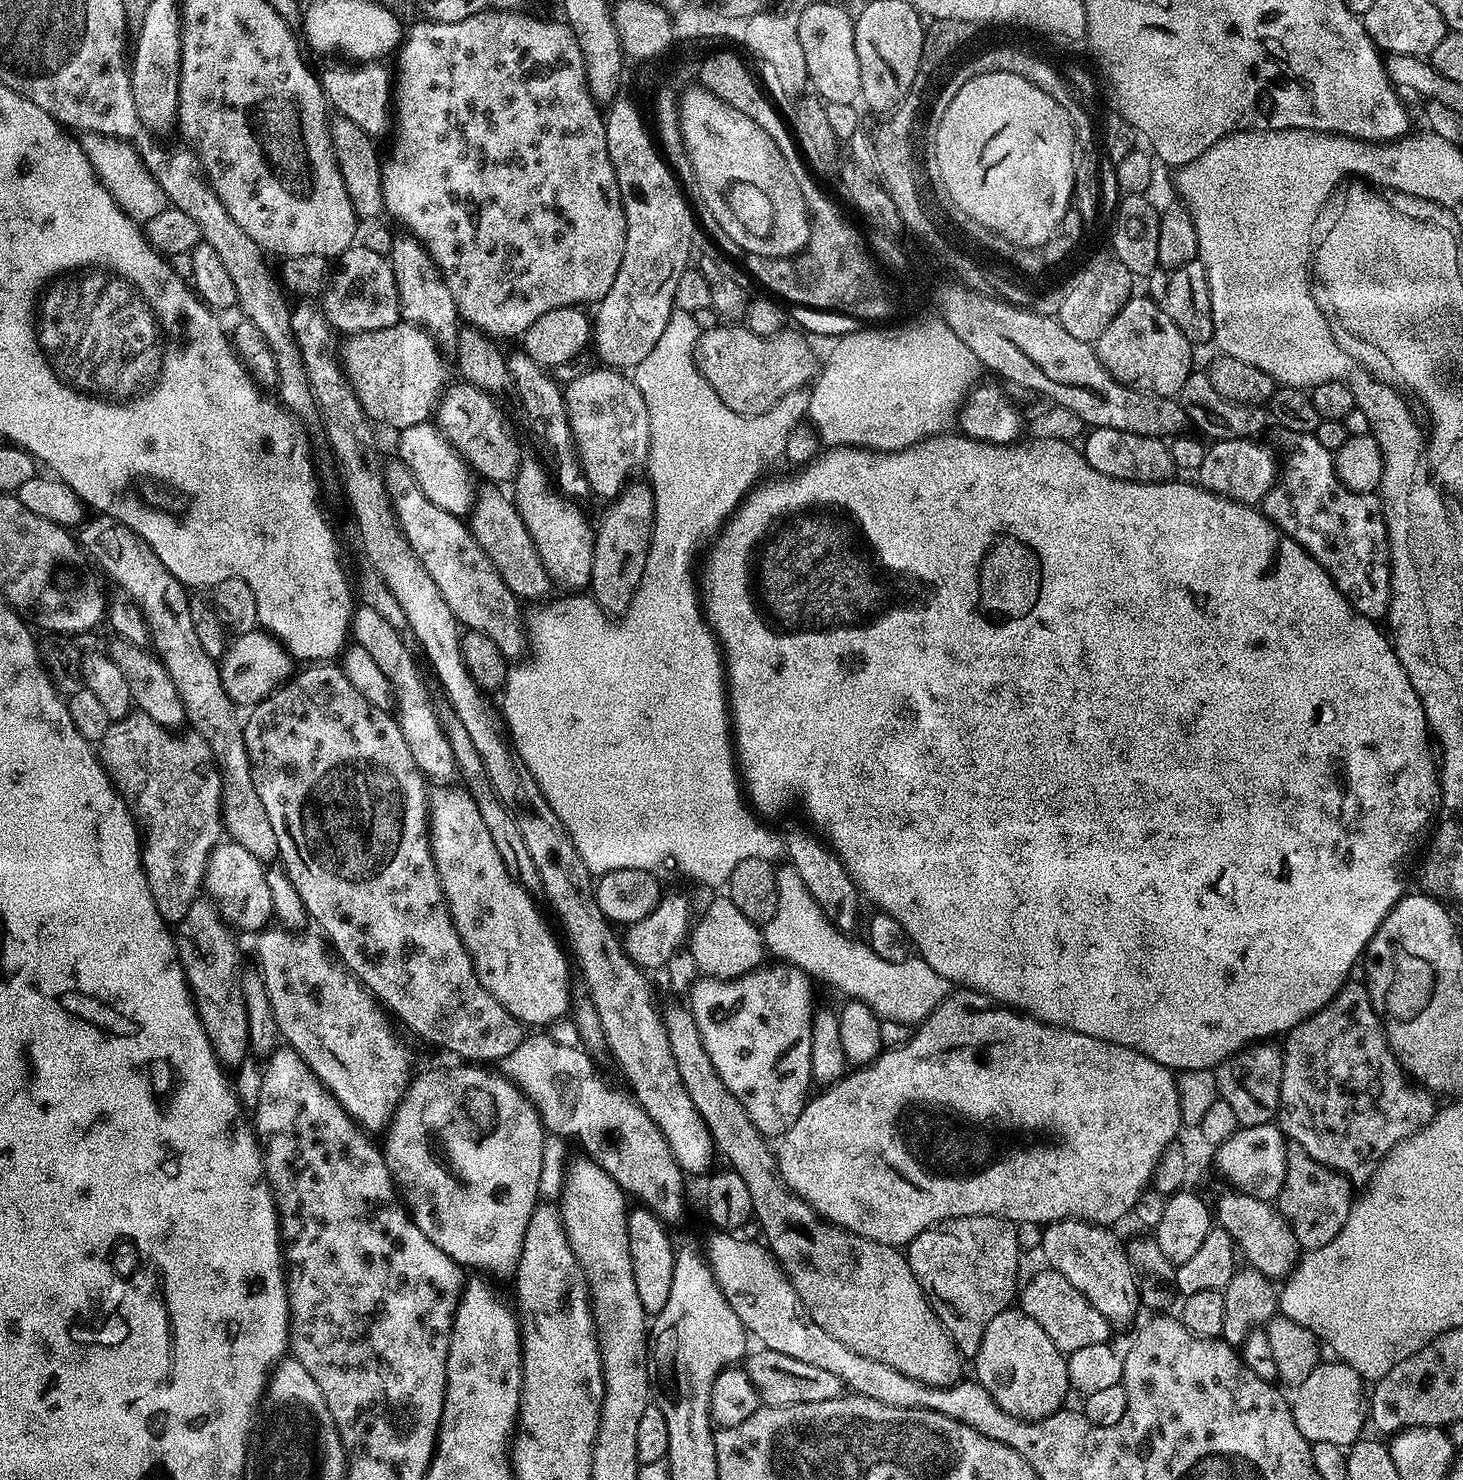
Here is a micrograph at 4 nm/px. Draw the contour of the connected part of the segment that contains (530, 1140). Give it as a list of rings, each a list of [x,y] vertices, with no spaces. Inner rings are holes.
[[[460,1066],[464,1068],[432,1068],[429,1072],[424,1072],[420,1077],[417,1075],[415,1079],[409,1083],[407,1091],[404,1092],[403,1098],[400,1099],[400,1105],[396,1107],[396,1113],[392,1116],[390,1125],[386,1130],[388,1138],[385,1144],[382,1144],[382,1155],[384,1157],[384,1165],[388,1167],[388,1172],[392,1175],[392,1183],[402,1193],[403,1203],[406,1205],[407,1211],[410,1213],[413,1222],[418,1226],[418,1230],[422,1230],[422,1234],[426,1234],[426,1238],[430,1238],[430,1242],[434,1242],[434,1246],[438,1246],[438,1250],[442,1250],[450,1257],[450,1259],[456,1261],[461,1266],[467,1266],[470,1264],[476,1266],[478,1270],[484,1270],[480,1268],[508,1268],[508,1270],[515,1269],[516,1261],[520,1258],[520,1251],[522,1250],[522,1242],[524,1241],[524,1234],[526,1232],[526,1226],[528,1225],[528,1217],[531,1216],[533,1208],[538,1203],[538,1197],[540,1196],[540,1175],[544,1172],[544,1154],[546,1151],[546,1145],[544,1145],[544,1136],[546,1137],[546,1129],[540,1119],[540,1114],[532,1104],[531,1100],[524,1095],[523,1088],[519,1084],[513,1082],[504,1074],[503,1071],[497,1070],[497,1072],[491,1072],[491,1067],[488,1066]]]

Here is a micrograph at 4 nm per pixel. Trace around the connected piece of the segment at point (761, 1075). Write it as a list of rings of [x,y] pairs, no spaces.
[[[764,966],[730,980],[697,979],[690,989],[691,996],[690,1014],[702,1034],[702,1042],[706,1046],[706,1054],[710,1054],[710,1062],[714,1062],[714,1070],[718,1070],[722,1082],[726,1082],[730,1094],[742,1102],[754,1126],[765,1138],[783,1137],[804,1109],[808,1075],[814,1072],[809,1030],[810,1009],[804,1005],[804,996],[799,986],[788,984],[782,973]]]

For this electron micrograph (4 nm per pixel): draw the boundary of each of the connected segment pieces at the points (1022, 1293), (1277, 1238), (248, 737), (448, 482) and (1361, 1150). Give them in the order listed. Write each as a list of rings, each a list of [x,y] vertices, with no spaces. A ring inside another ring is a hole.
[[[1043,1270],[1036,1272],[1028,1280],[1028,1285],[1021,1287],[1018,1292],[1019,1311],[1025,1312],[1054,1342],[1054,1346],[1061,1352],[1067,1354],[1074,1350],[1082,1350],[1082,1346],[1098,1346],[1099,1344],[1109,1343],[1108,1327],[1110,1321],[1107,1316],[1102,1315],[1097,1308],[1066,1278],[1062,1278],[1060,1272]],[[1024,1288],[1024,1289],[1023,1289]]]
[[[1229,1190],[1220,1201],[1214,1204],[1214,1220],[1219,1227],[1230,1234],[1236,1244],[1239,1255],[1246,1259],[1247,1267],[1257,1268],[1269,1278],[1287,1277],[1296,1265],[1298,1259],[1298,1245],[1290,1226],[1284,1220],[1279,1207],[1269,1201],[1250,1197],[1244,1191]]]
[[[320,662],[315,666],[305,667],[308,668],[305,672],[297,671],[291,678],[277,684],[268,696],[253,704],[247,713],[248,720],[246,716],[242,724],[254,790],[258,790],[258,798],[262,798],[262,807],[266,809],[266,818],[270,818],[274,838],[278,838],[279,863],[290,882],[294,882],[298,898],[302,898],[309,917],[321,928],[319,931],[334,949],[339,963],[363,984],[397,1021],[400,1019],[410,1031],[417,1032],[422,1039],[429,1040],[432,1044],[441,1044],[446,1051],[461,1056],[464,1059],[461,1061],[503,1062],[523,1042],[526,1028],[492,997],[490,990],[486,990],[482,982],[478,982],[474,962],[452,921],[442,882],[438,878],[436,862],[432,857],[432,837],[428,830],[430,792],[427,787],[424,789],[426,777],[418,770],[414,754],[410,754],[410,746],[406,746],[406,738],[402,738],[402,730],[395,715],[378,710],[378,706],[370,706],[370,702],[366,702],[366,698],[362,698],[362,694],[358,694],[358,690],[350,686],[350,678],[346,678],[343,670],[337,665],[335,668],[334,665],[332,662]]]
[[[425,422],[409,428],[399,429],[396,448],[400,451],[399,463],[404,464],[414,474],[422,494],[442,506],[450,514],[464,518],[471,513],[474,503],[474,473],[467,460],[457,452],[456,447],[440,432],[435,423]]]
[[[1356,978],[1349,979],[1340,987],[1338,994],[1334,994],[1334,998],[1330,998],[1330,1002],[1326,1002],[1326,1006],[1322,1006],[1322,1010],[1318,1010],[1298,1026],[1294,1026],[1291,1032],[1283,1037],[1282,1043],[1284,1043],[1284,1061],[1278,1064],[1278,1070],[1282,1074],[1278,1125],[1291,1143],[1302,1146],[1302,1150],[1306,1150],[1306,1154],[1310,1154],[1310,1158],[1314,1158],[1322,1166],[1332,1169],[1333,1172],[1339,1173],[1353,1185],[1367,1185],[1376,1173],[1376,1167],[1380,1165],[1390,1150],[1394,1150],[1394,1146],[1398,1146],[1406,1138],[1410,1138],[1415,1132],[1422,1130],[1436,1117],[1438,1111],[1437,1097],[1429,1089],[1406,1079],[1404,1067],[1400,1065],[1396,1055],[1392,1053],[1388,1035],[1384,1033],[1384,1021],[1374,1010],[1367,983],[1360,981],[1359,984]]]

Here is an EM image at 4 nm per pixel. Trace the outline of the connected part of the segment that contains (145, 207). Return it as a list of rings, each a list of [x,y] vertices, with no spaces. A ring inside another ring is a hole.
[[[85,132],[79,137],[79,141],[100,184],[108,191],[110,198],[114,198],[116,205],[137,224],[142,226],[150,218],[155,218],[157,214],[162,214],[162,210],[169,208],[168,195],[162,190],[156,177],[150,174],[143,158],[131,143],[97,132]]]

